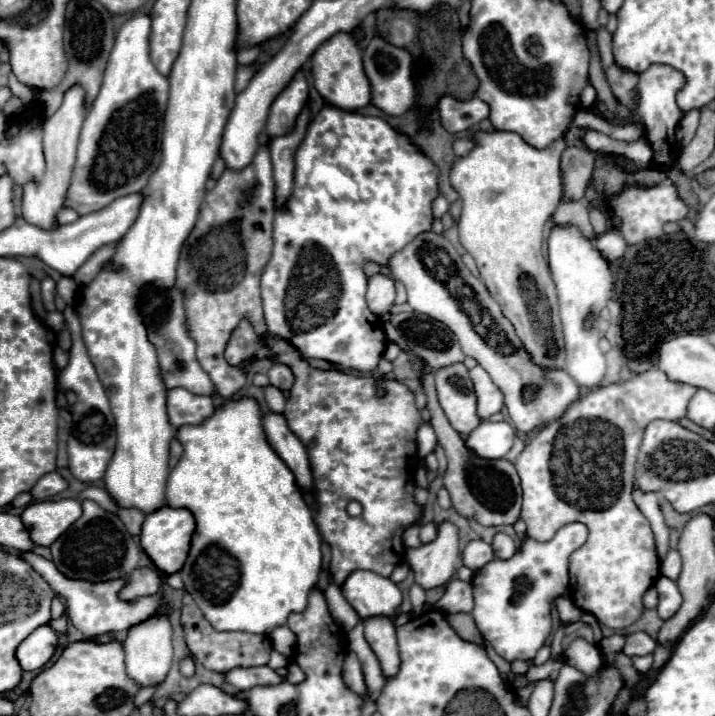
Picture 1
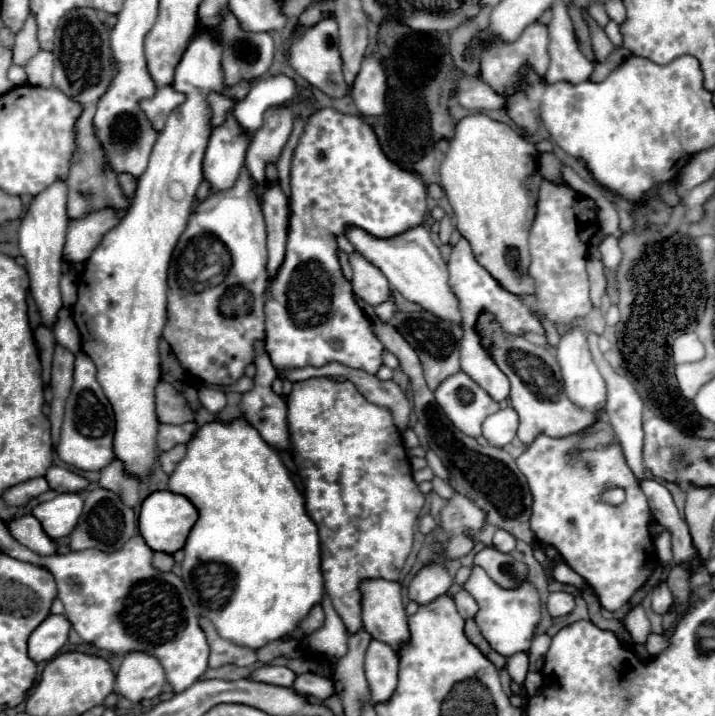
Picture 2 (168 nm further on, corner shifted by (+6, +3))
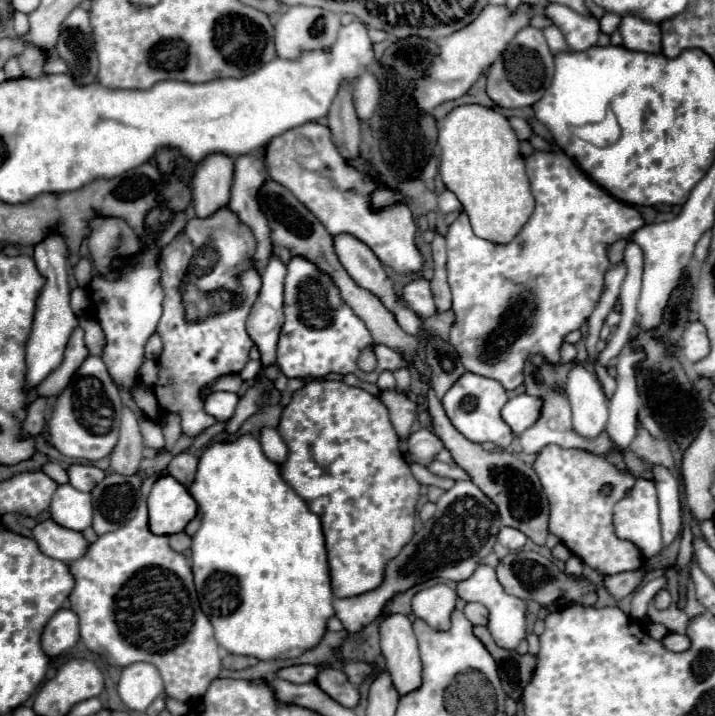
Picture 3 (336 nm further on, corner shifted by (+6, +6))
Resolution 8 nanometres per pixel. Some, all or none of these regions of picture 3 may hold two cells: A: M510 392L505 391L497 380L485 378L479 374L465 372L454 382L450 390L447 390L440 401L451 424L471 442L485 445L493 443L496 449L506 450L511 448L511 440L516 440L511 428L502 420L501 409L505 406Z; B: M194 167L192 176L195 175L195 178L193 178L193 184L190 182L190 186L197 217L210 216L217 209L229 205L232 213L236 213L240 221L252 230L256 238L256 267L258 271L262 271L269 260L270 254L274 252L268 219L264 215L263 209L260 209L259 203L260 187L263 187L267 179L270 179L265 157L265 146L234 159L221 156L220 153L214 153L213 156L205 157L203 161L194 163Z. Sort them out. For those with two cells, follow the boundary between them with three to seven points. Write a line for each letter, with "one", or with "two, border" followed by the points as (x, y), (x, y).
A: one
B: two, border (234, 159), (233, 178), (229, 190), (228, 204)

